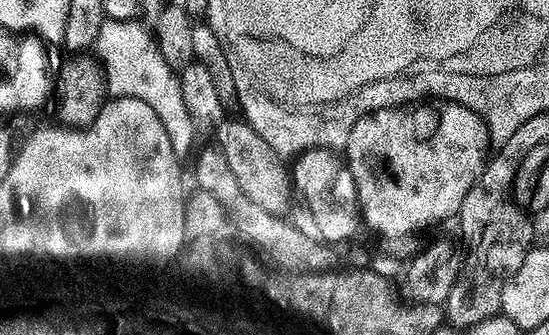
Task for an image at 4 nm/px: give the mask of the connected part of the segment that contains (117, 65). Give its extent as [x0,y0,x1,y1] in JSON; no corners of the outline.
[94,19,198,159]

